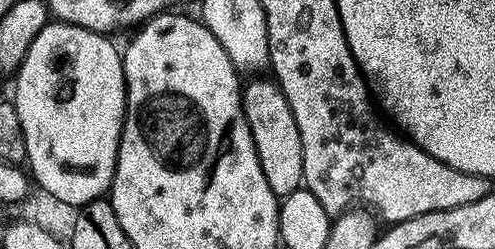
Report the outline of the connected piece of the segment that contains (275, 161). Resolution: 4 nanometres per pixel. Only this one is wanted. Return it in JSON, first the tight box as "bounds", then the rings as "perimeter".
{"bounds":[242,76,304,200],"perimeter":[[[256,76],[252,83],[242,90],[244,114],[248,117],[248,127],[252,130],[252,139],[266,172],[266,180],[276,193],[277,199],[283,200],[294,191],[301,189],[304,180],[304,161],[302,160],[302,136],[294,120],[294,112],[281,92],[279,85],[271,77]]]}

